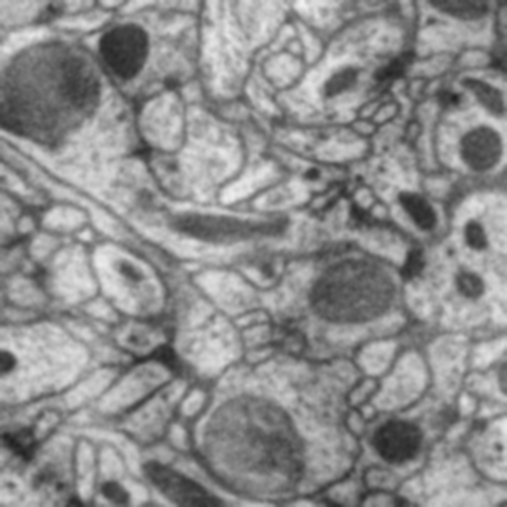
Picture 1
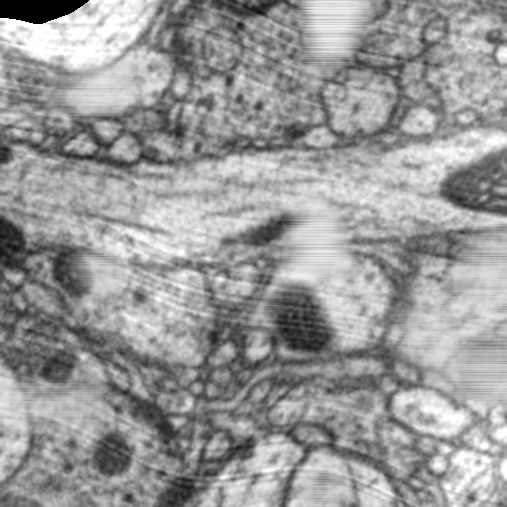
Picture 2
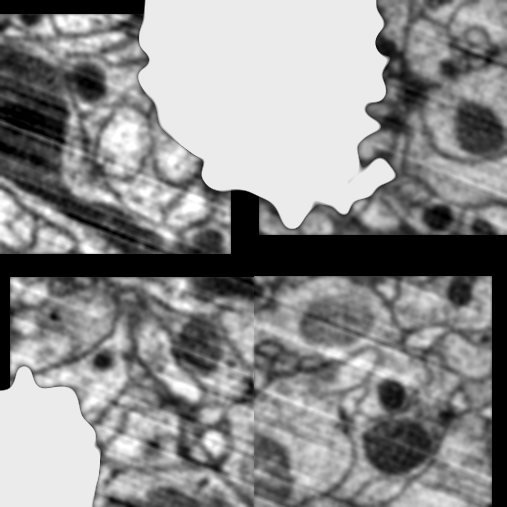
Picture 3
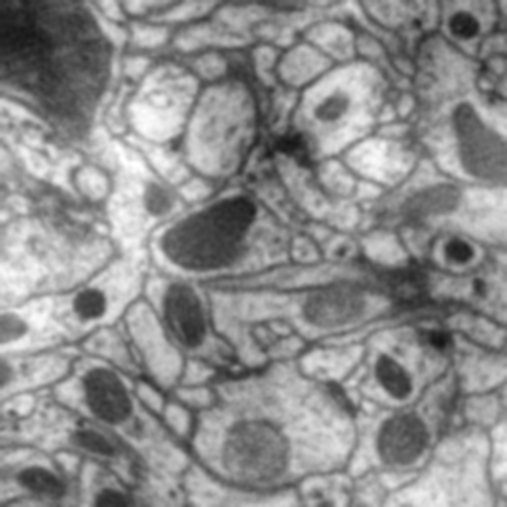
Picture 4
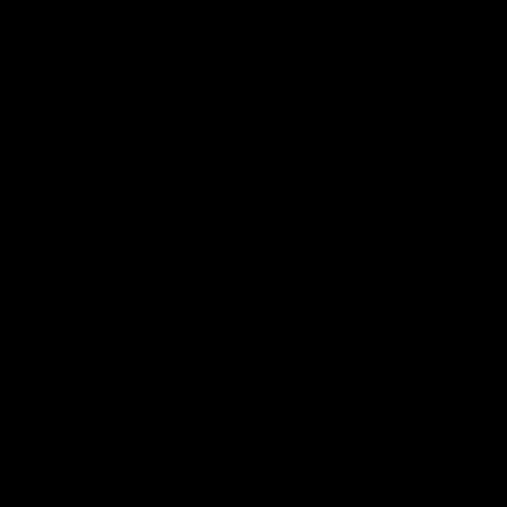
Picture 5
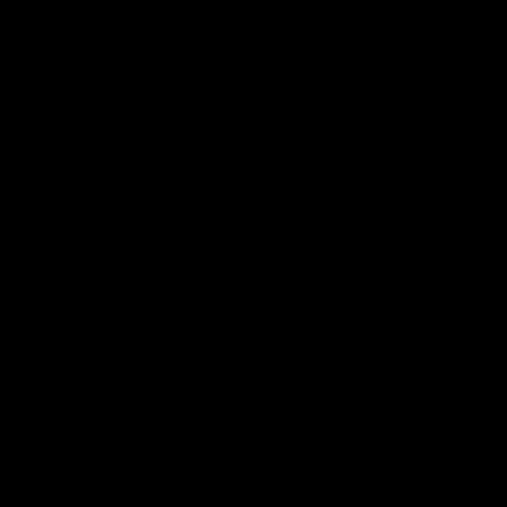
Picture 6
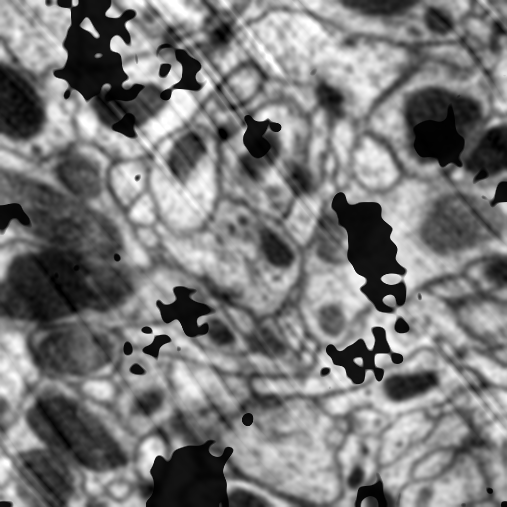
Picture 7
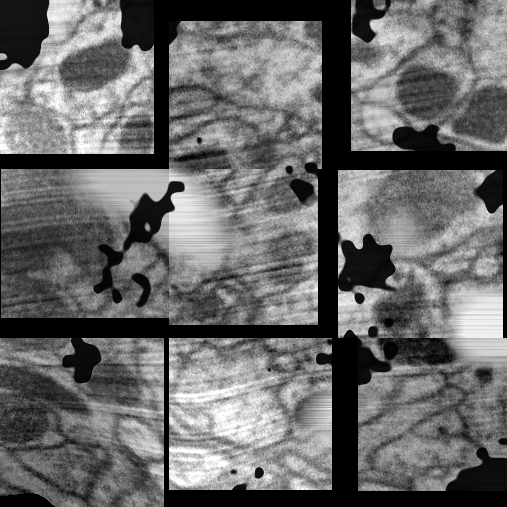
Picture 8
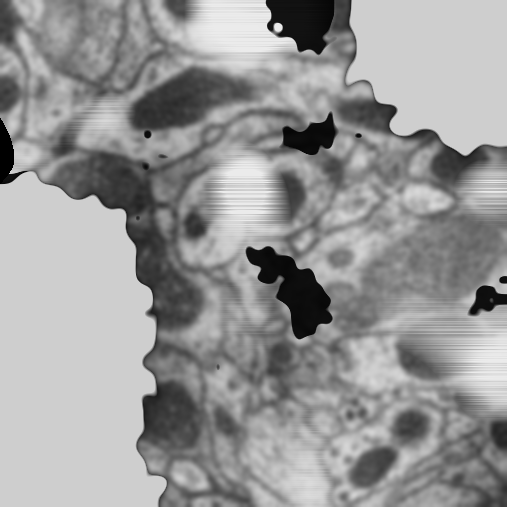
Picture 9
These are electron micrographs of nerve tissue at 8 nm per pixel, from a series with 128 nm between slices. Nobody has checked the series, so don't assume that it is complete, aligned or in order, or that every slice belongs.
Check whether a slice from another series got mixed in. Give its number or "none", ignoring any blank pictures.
2

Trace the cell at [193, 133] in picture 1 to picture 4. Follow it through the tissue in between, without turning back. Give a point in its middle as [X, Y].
[168, 161]

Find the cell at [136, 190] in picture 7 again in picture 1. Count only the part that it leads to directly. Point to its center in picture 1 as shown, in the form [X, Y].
[59, 217]

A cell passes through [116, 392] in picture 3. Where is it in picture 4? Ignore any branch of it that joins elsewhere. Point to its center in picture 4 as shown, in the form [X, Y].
[41, 47]

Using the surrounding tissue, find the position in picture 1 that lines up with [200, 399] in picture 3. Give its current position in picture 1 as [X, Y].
[180, 363]

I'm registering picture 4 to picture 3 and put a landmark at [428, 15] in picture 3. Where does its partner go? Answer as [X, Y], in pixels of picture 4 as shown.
[454, 47]

